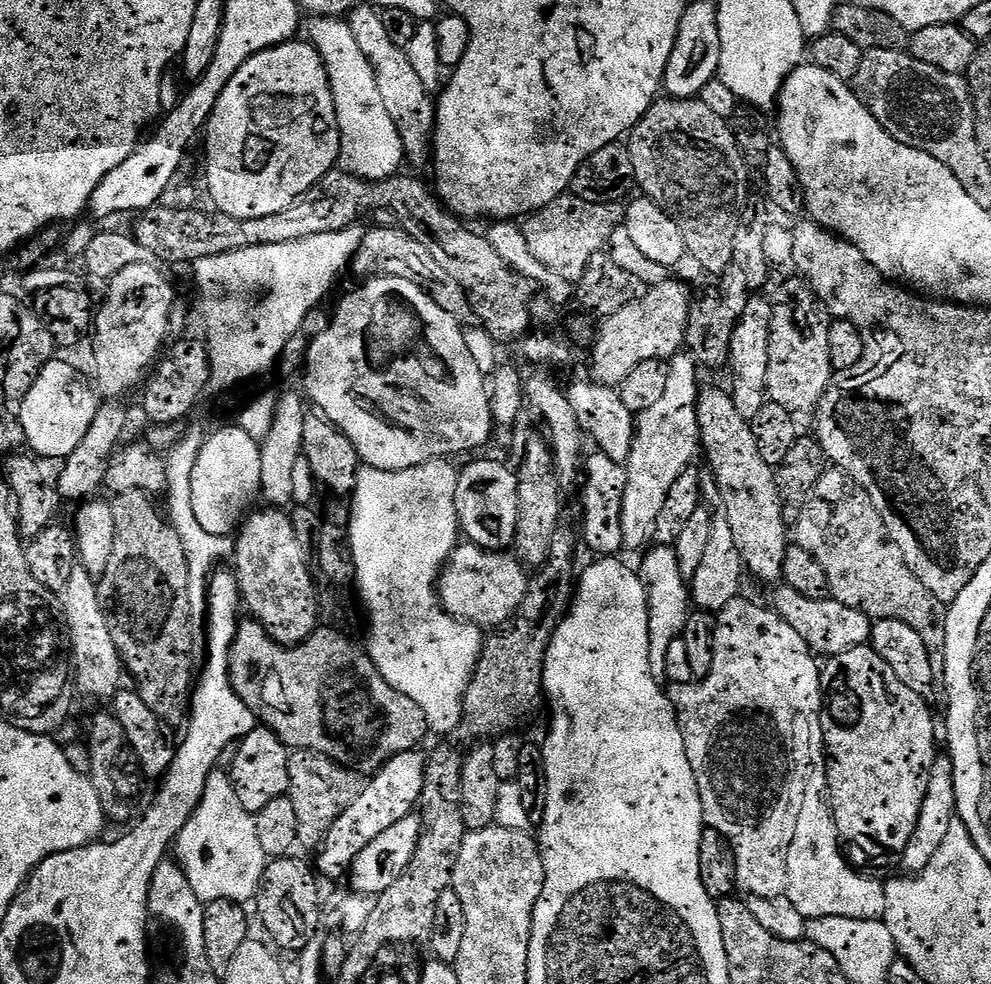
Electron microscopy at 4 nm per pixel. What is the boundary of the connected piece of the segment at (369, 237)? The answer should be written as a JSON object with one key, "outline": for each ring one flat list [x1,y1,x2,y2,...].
{"outline":[[372,226,370,228,369,232,365,231,361,235,360,242,356,246,356,252,352,255,350,272,360,276,359,278,374,276,406,278,406,282,414,282,414,286,418,286,427,296,434,298,434,302,438,302,438,306,442,306,442,310,446,310,446,314,450,314,450,318,454,318,461,326,472,326,477,323,474,310,462,286,458,286,458,282,454,282,454,278,450,278,450,274,442,270,438,258,430,254,430,250,426,250,426,246,418,242,418,238,410,238,410,234,406,234,402,226,397,228]]}

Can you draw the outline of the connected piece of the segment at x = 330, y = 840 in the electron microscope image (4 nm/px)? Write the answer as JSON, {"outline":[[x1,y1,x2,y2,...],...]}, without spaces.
{"outline":[[413,750,398,754,365,783,362,794,358,794,358,798,354,798,351,806,337,818,318,849,320,857,314,860,314,864,321,877,340,876,343,872,345,875,346,870,351,869,354,858,358,858,358,854,362,854,362,850,366,850,366,846,378,838,378,834,390,830,394,822,402,822,402,818,417,811,429,763,422,753]]}

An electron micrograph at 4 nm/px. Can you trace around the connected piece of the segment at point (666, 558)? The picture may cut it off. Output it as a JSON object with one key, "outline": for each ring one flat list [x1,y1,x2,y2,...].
{"outline":[[655,545,645,556,638,574,648,596,648,613,650,614,650,666,652,669,663,668,666,653,672,642,684,633,688,621,691,597,686,574,679,562,675,547]]}

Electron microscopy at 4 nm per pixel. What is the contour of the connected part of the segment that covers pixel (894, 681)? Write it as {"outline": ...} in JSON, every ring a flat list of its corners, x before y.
{"outline":[[871,646,846,650,831,657,823,665,820,689,824,692,820,721,828,768,827,793,832,817,836,820,836,832,845,845,853,844,858,851,873,856,878,863,888,864,904,853,910,834,914,834,914,826,918,826,922,798,926,798,930,770,938,755,936,724,928,709,929,701,914,694,914,690,910,690,910,686,906,686,890,666,886,666]]}

